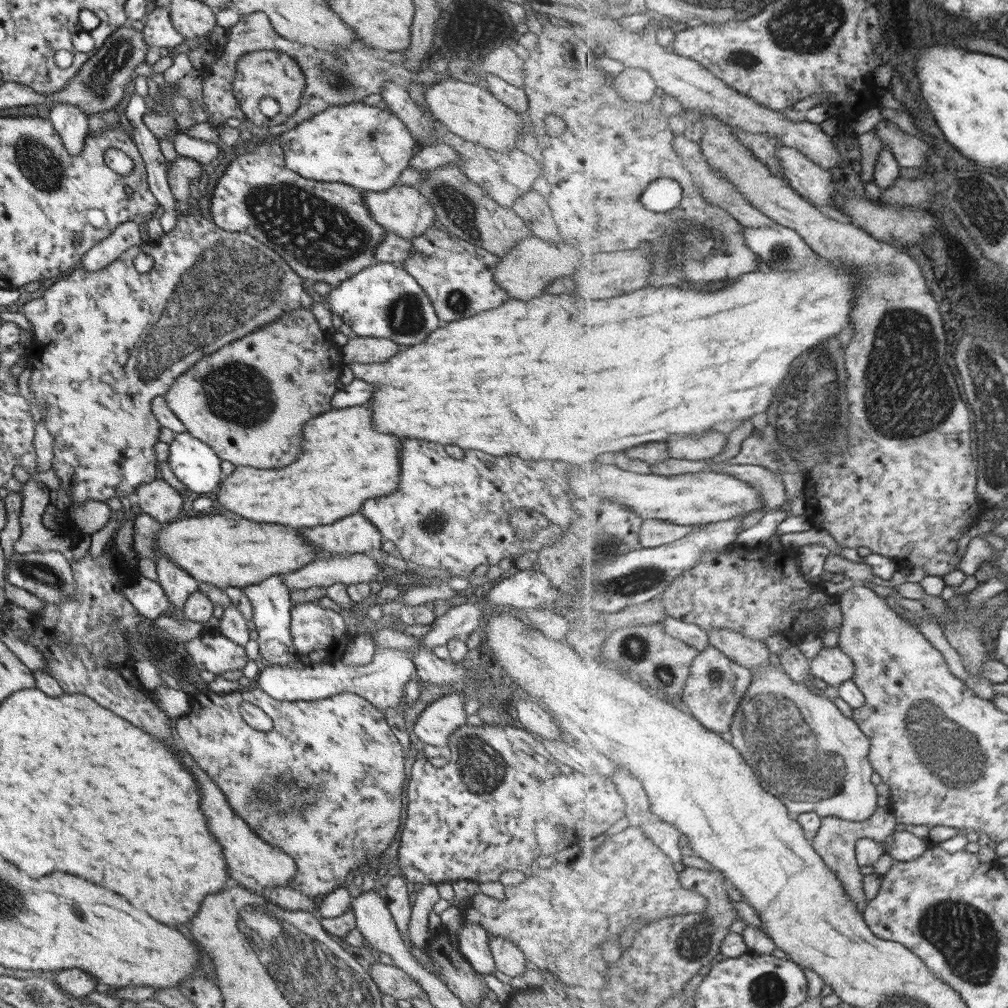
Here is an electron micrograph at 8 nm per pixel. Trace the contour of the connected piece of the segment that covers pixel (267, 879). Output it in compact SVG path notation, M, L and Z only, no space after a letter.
M177 752L179 760L191 770L191 774L195 776L199 790L201 790L201 810L207 818L207 826L211 830L211 834L215 834L217 842L223 846L223 856L227 862L227 872L234 882L243 888L261 894L264 888L274 888L274 886L288 886L288 882L296 873L295 861L285 854L280 848L267 844L262 838L255 836L253 831L249 830L249 826L227 806L223 794L219 792L217 785L197 766L195 762L191 762L191 757L183 752Z

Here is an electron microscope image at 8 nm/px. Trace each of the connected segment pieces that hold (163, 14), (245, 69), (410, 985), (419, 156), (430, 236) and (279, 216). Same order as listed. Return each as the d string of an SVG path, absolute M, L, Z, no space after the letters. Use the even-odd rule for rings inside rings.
M157 6L148 14L140 31L150 47L165 47L171 52L183 47L184 38L171 24L166 6Z
M254 50L242 54L242 57L236 60L234 71L233 96L241 112L256 127L277 126L285 122L298 109L299 99L302 97L304 89L303 76L299 66L285 53L276 50ZM265 96L273 98L280 108L274 117L265 117L257 107L259 100Z
M376 962L370 966L368 974L380 993L389 994L396 1000L426 999L426 992L397 966Z
M445 144L419 145L410 158L408 168L417 170L433 170L446 164L458 166L460 154L452 147Z
M433 226L423 235L408 241L411 253L400 263L401 268L423 289L441 322L469 318L484 310L497 308L510 298L493 282L493 269L499 261L495 255Z
M272 139L254 141L245 157L231 158L215 185L209 211L218 228L250 235L285 260L302 280L327 283L331 288L375 262L375 247L385 234L385 229L371 220L361 193L340 182L319 182L295 174L285 166L283 149Z

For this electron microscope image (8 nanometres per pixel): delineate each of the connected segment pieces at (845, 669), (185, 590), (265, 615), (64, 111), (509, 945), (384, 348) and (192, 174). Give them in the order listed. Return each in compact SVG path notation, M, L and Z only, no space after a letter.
M839 646L822 648L811 660L812 674L824 687L839 688L854 677L853 659Z
M161 556L155 563L157 584L169 601L171 614L177 615L181 612L189 595L197 591L198 582L184 570L172 564L166 556Z
M277 573L259 582L244 586L243 594L248 598L252 608L252 623L257 633L259 662L263 664L284 666L298 661L294 654L294 646L290 639L289 591L285 586L283 574Z
M57 103L50 107L48 121L64 142L65 150L69 154L76 155L82 149L83 138L87 136L88 132L86 114L83 114L83 111L79 107L65 103Z
M495 935L489 937L488 947L497 971L511 978L522 976L526 958L512 942Z
M361 338L348 340L340 348L342 361L345 365L350 362L371 363L385 362L399 351L399 345L387 338Z
M177 155L177 158L167 161L166 179L174 199L186 200L189 197L189 181L206 174L206 169L205 165L184 156Z

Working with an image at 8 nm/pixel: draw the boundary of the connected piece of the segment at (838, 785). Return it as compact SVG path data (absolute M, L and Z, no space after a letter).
M770 662L766 668L758 668L757 671L760 674L755 676L747 694L747 698L755 701L754 715L751 719L744 719L742 710L737 708L729 733L731 745L753 768L760 778L759 783L763 783L761 787L782 800L793 816L817 813L820 817L839 817L848 821L866 821L873 817L878 810L879 798L875 784L871 782L875 772L869 759L871 743L862 728L853 718L845 718L833 700L817 695L810 686L791 678L781 664Z

